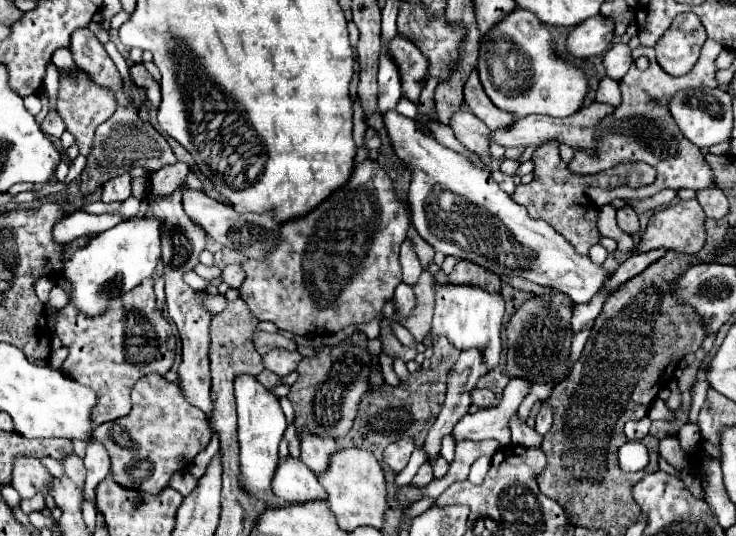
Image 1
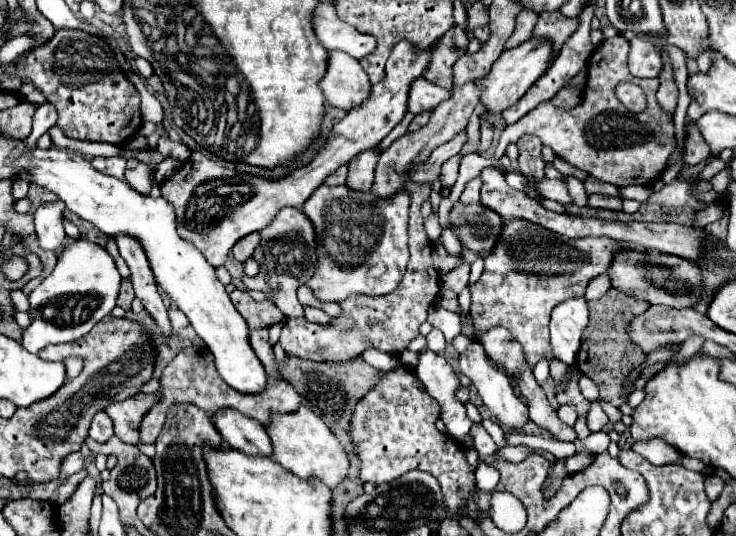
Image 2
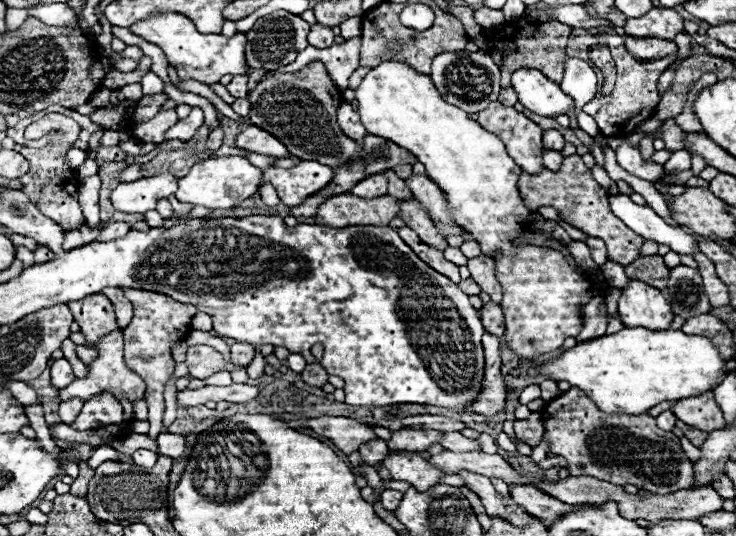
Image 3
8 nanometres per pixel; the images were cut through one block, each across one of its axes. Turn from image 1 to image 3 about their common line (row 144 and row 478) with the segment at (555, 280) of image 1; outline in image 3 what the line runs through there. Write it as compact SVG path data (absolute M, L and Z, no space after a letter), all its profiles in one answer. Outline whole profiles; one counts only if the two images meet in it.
M404 454L390 456L390 458L384 460L384 466L390 470L394 480L410 482L420 492L430 490L432 486L440 484L440 480L444 476L444 472L434 468L428 460L420 458L418 454L412 454L412 456L404 456Z

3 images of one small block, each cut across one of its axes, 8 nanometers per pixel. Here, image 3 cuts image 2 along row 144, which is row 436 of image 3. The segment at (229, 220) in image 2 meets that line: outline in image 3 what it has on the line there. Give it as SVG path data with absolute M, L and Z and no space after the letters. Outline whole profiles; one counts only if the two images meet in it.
M320 416L320 418L310 418L306 422L306 426L314 432L318 432L320 436L332 440L338 450L342 450L344 454L350 454L354 450L358 450L360 444L376 438L376 434L360 424L358 420L352 418L344 418L344 416Z

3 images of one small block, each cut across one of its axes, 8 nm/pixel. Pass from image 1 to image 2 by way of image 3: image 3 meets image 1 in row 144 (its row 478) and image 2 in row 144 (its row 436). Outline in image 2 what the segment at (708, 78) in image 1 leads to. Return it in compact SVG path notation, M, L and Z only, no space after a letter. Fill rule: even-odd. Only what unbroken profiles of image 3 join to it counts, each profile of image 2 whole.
M620 34L604 40L602 46L598 46L588 60L586 90L584 90L582 102L574 110L562 110L562 108L552 106L552 102L542 102L538 108L528 112L524 118L506 126L492 158L487 159L478 153L463 156L458 180L452 186L450 196L440 202L440 212L438 212L440 224L448 228L448 214L452 210L452 204L460 198L464 184L470 178L479 176L485 167L493 166L496 160L506 156L506 146L516 144L524 134L538 136L544 146L550 146L570 166L580 168L602 182L610 182L620 188L632 186L632 184L648 186L656 182L660 172L666 168L670 154L676 150L676 128L672 122L672 114L662 110L662 106L656 100L658 79L628 78L628 50L630 50L630 42ZM628 80L638 84L646 92L648 104L646 104L646 110L640 114L628 112L622 106L622 102L616 98L616 92L614 92L616 86Z

